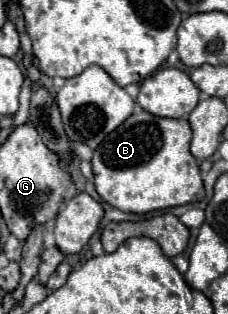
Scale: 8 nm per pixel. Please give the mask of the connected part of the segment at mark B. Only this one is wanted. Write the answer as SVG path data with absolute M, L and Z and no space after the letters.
M144 110L132 114L94 150L92 172L104 202L134 214L174 208L204 198L202 174L190 152L192 130L184 118L158 118Z

